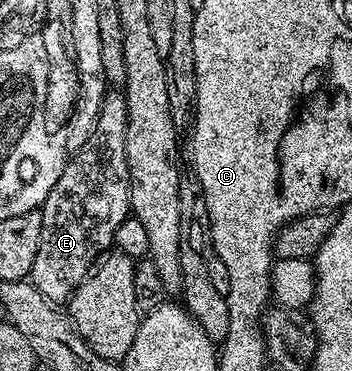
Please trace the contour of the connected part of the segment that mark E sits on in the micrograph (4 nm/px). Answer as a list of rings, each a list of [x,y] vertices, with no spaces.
[[[107,90],[92,137],[67,158],[60,181],[52,185],[41,205],[40,245],[28,279],[50,303],[62,305],[69,300],[95,264],[114,247],[116,229],[131,218],[127,133],[126,92]]]

